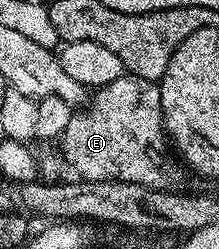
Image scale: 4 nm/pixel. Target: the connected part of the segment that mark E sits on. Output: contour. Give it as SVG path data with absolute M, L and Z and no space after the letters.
M124 75L94 90L89 104L69 119L61 144L64 162L70 168L72 165L82 180L141 183L145 187L172 191L182 186L179 184L184 170L163 127L161 91L149 79Z

